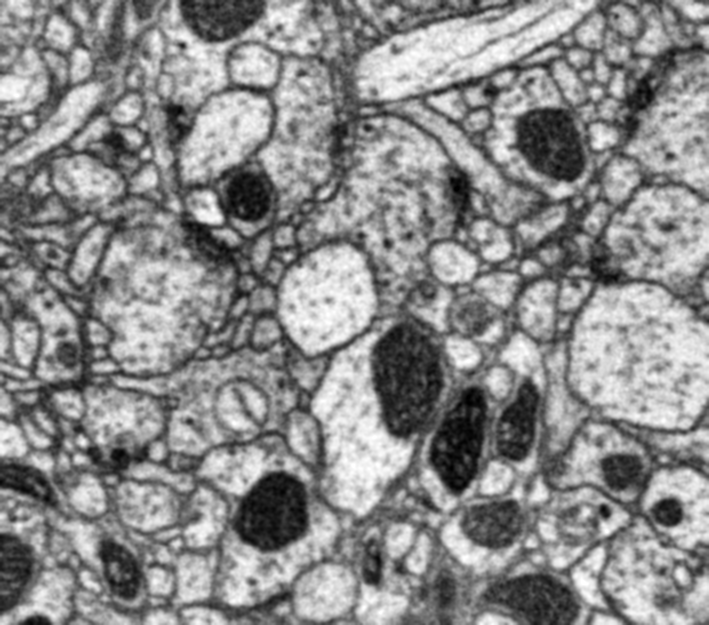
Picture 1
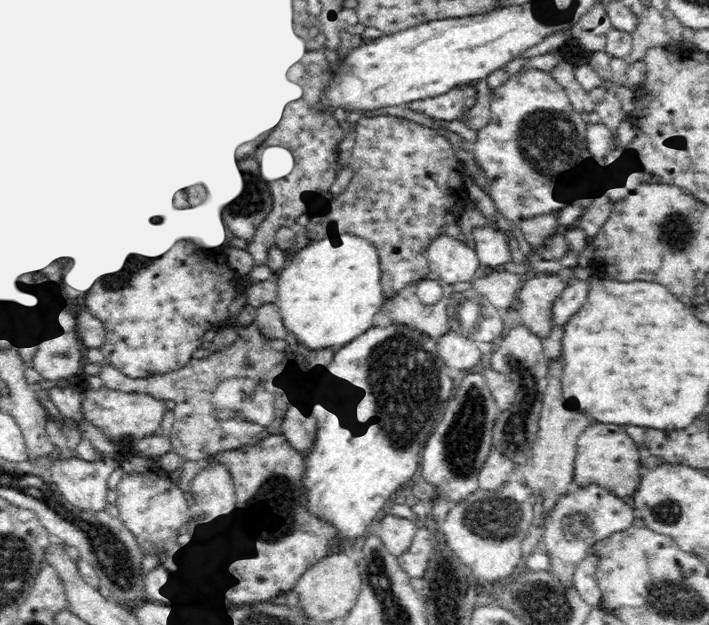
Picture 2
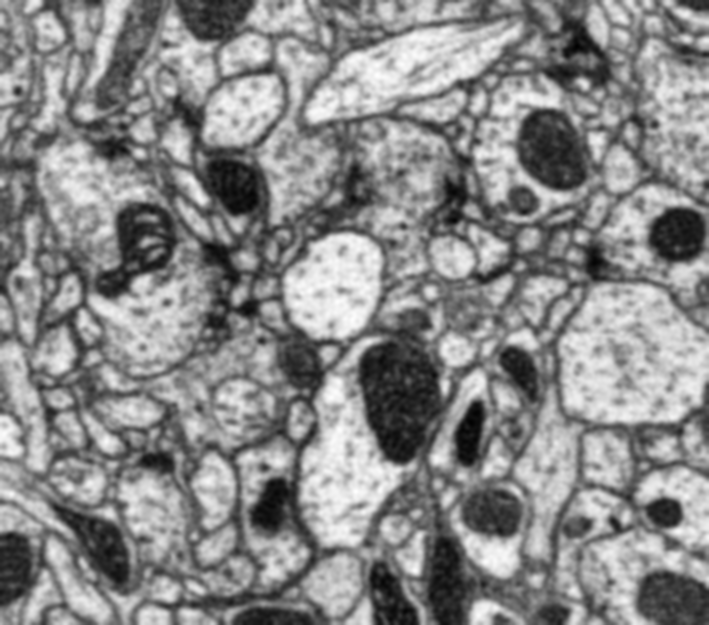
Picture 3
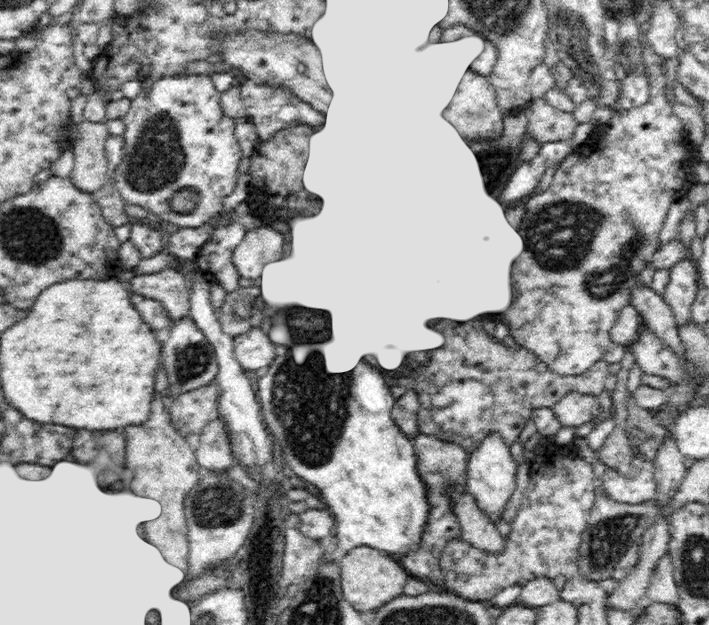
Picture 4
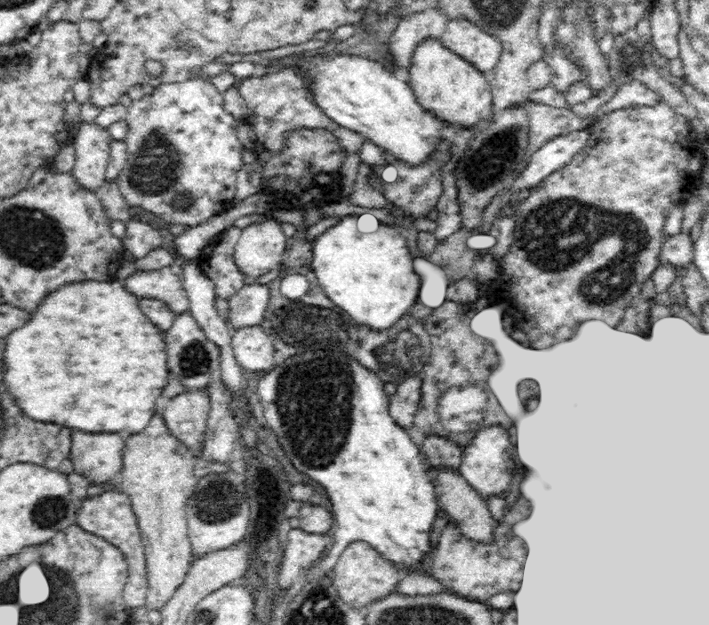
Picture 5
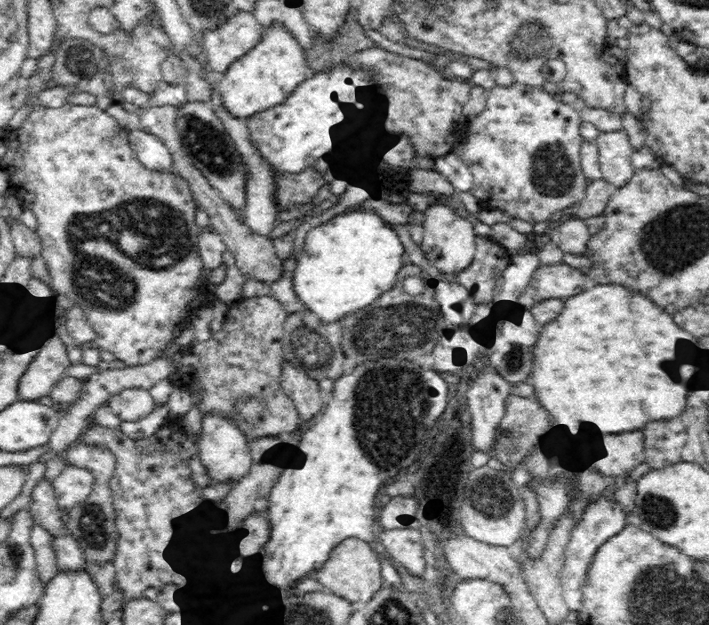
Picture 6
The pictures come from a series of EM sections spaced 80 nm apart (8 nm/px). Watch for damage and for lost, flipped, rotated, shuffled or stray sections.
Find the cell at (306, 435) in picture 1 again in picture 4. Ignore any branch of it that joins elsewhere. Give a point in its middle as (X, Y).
(404, 412)

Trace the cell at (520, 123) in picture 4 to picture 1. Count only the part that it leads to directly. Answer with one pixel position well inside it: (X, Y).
(249, 203)

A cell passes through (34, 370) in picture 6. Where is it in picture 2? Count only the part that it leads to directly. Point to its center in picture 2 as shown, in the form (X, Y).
(60, 356)

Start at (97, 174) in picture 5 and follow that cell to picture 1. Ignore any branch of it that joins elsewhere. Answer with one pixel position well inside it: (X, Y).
(622, 175)

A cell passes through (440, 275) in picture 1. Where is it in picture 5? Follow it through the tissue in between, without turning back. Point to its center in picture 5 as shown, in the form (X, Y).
(259, 249)

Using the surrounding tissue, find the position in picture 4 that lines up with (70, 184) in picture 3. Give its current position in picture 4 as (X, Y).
(638, 184)

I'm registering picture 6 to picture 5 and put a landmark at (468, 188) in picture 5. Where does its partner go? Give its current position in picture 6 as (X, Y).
(240, 188)

